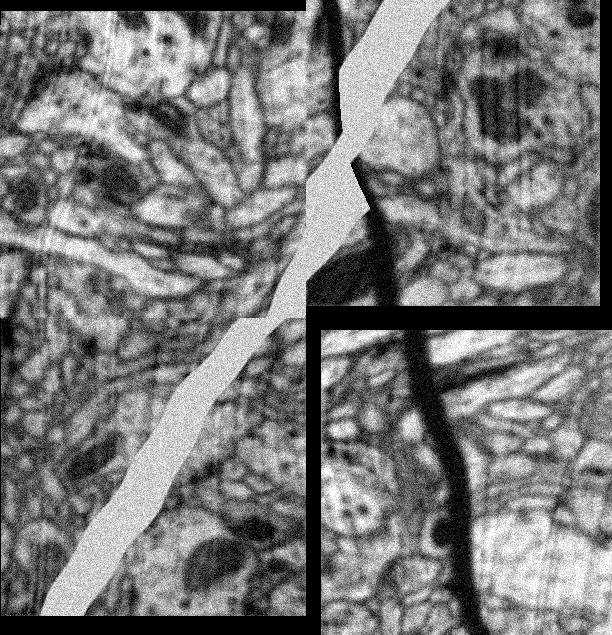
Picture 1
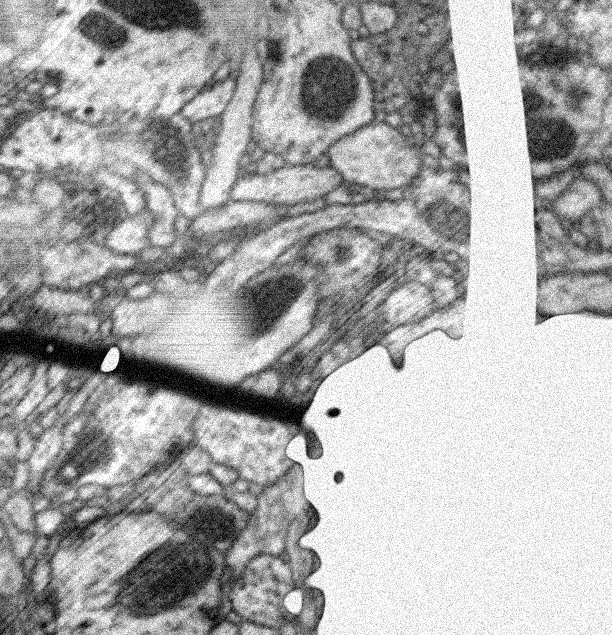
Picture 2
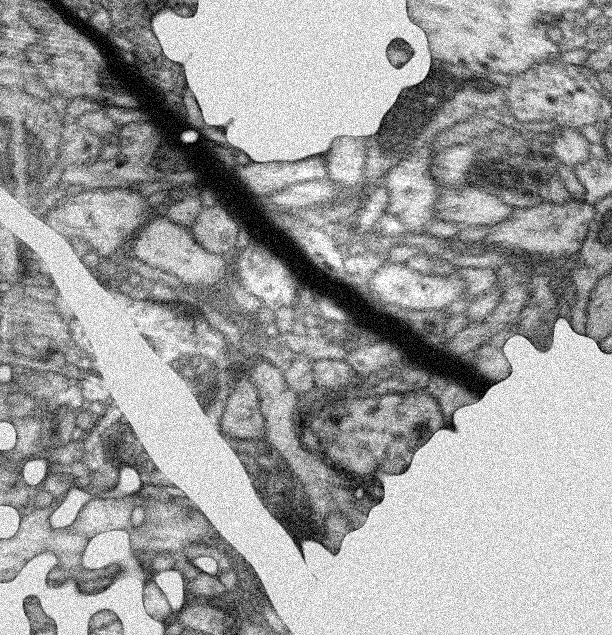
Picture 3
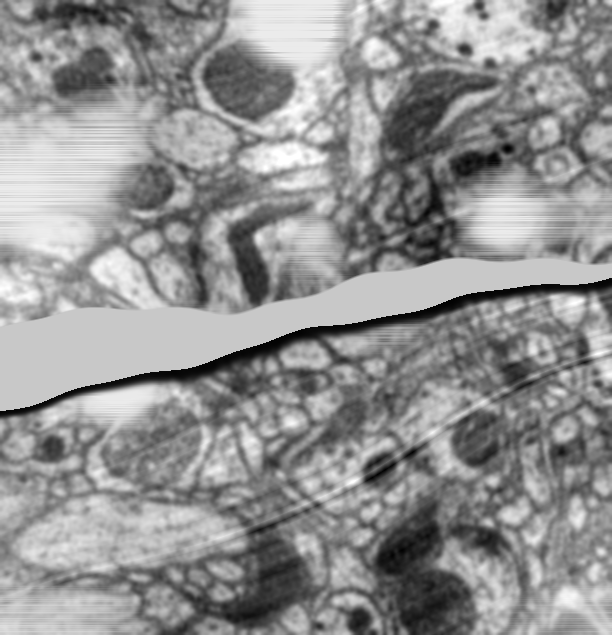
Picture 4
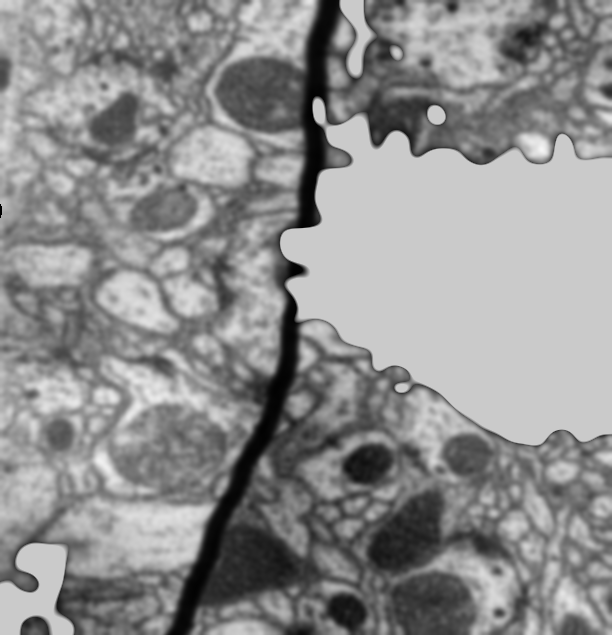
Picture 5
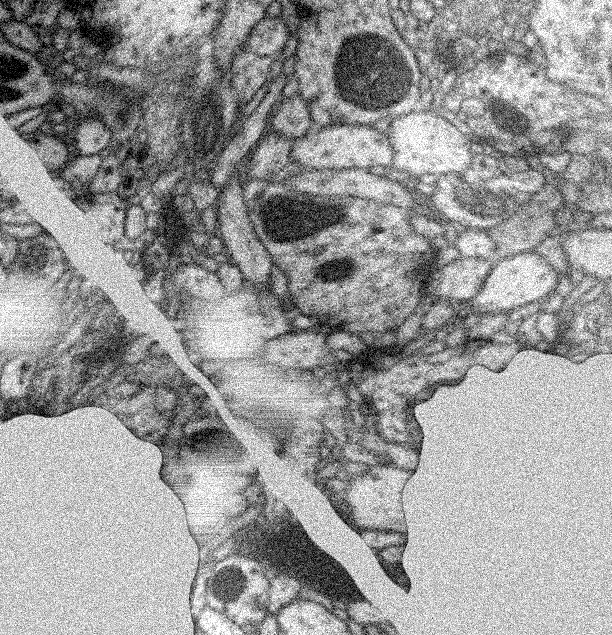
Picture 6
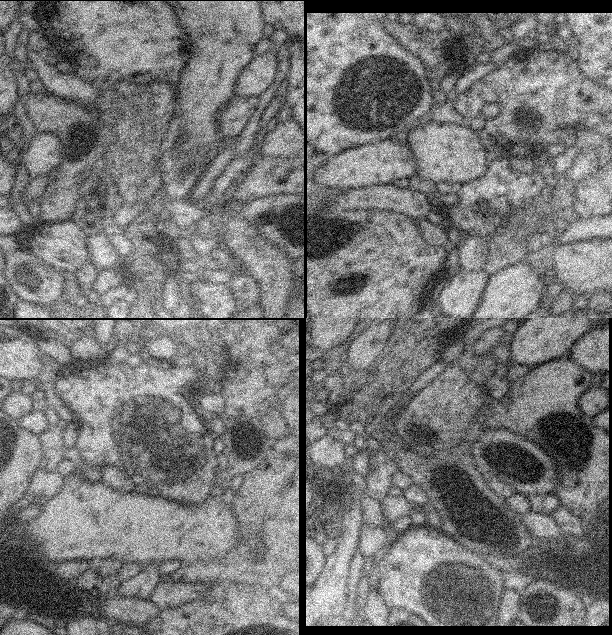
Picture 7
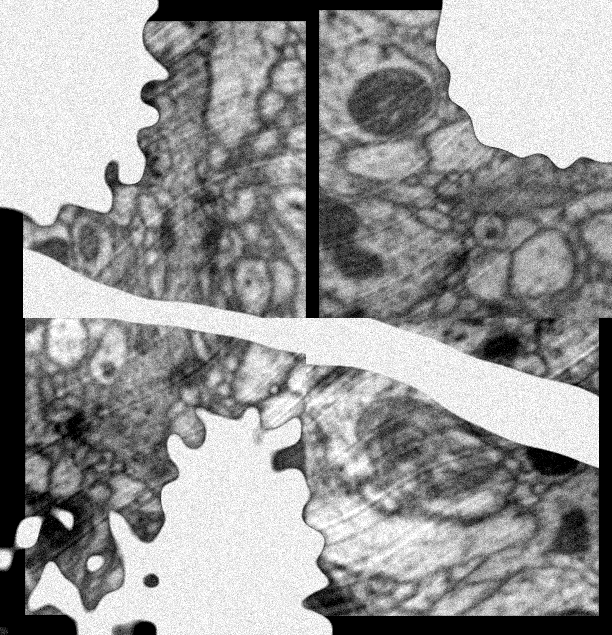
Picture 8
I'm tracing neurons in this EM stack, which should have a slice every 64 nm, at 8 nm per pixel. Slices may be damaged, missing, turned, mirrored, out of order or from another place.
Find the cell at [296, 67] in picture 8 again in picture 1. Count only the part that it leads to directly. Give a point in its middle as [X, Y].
[214, 86]

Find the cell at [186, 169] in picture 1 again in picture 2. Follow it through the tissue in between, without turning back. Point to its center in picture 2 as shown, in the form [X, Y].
[162, 231]

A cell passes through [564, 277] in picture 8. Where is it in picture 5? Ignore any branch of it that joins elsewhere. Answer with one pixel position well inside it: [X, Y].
[128, 296]

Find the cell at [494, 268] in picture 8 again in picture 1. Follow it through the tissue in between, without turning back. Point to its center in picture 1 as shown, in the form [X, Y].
[421, 295]

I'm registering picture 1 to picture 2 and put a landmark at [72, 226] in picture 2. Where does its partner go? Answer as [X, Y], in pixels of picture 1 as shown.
[85, 186]

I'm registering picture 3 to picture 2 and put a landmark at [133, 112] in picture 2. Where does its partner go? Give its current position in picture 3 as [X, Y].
[465, 58]

